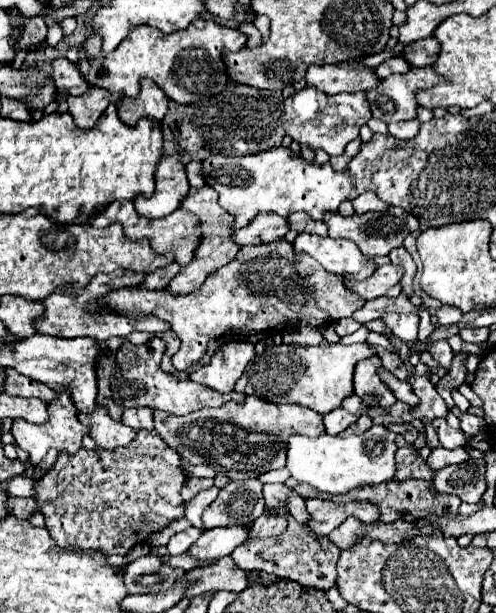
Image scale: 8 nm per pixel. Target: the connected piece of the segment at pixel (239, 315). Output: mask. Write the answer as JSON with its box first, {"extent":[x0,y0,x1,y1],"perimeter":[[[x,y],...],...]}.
{"extent":[103,240,365,370],"perimeter":[[[277,240],[271,244],[259,244],[259,246],[245,246],[245,262],[233,260],[227,266],[221,266],[213,274],[207,276],[203,286],[199,290],[193,290],[187,296],[171,296],[165,290],[129,290],[129,288],[119,288],[107,294],[103,298],[103,306],[111,302],[115,310],[123,310],[123,314],[155,314],[157,318],[165,320],[171,330],[179,336],[181,340],[180,353],[183,355],[173,355],[171,362],[177,370],[186,370],[191,362],[197,362],[207,354],[207,344],[209,340],[217,340],[229,330],[253,330],[253,332],[285,332],[289,328],[297,326],[323,326],[331,324],[341,318],[349,318],[357,308],[365,304],[363,298],[357,294],[349,292],[343,286],[343,278],[327,272],[317,260],[313,260],[307,254],[295,254],[293,246],[287,240]]]}

